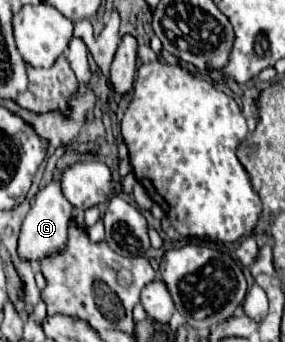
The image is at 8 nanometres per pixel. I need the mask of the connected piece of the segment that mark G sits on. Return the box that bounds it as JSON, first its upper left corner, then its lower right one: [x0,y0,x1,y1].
[19,180,73,260]

